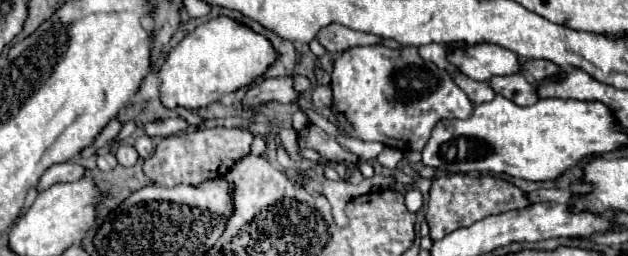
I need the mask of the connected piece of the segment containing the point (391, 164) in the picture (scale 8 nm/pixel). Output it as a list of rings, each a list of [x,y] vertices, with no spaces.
[[[385,147],[381,154],[378,156],[377,160],[381,165],[385,165],[389,169],[394,169],[397,167],[398,162],[403,158],[403,152],[397,150],[396,148]]]

